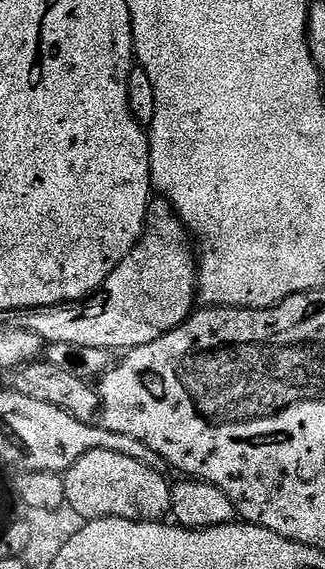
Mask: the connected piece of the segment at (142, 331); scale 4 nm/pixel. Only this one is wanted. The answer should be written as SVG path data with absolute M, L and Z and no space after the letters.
M165 200L151 201L146 210L146 226L142 237L128 252L128 256L106 278L100 290L82 303L59 303L48 311L48 322L59 342L78 342L80 345L114 348L143 346L182 325L195 309L198 284L198 260L196 246L186 225L178 219L173 206Z

